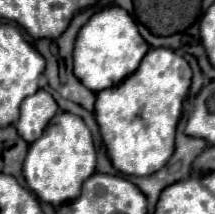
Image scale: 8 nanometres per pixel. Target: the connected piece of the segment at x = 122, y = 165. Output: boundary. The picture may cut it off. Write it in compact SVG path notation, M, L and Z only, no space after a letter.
M151 48L133 74L117 86L97 92L95 118L115 170L127 176L149 176L167 164L189 86L191 68L187 60L171 48Z

